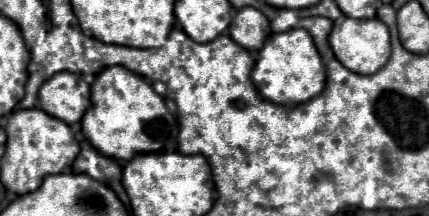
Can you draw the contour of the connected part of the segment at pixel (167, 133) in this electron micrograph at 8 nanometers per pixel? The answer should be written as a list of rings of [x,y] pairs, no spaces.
[[[112,66],[104,68],[92,84],[92,106],[82,118],[82,134],[100,154],[116,160],[132,160],[138,152],[172,150],[178,122],[146,78],[128,72],[124,66]]]

